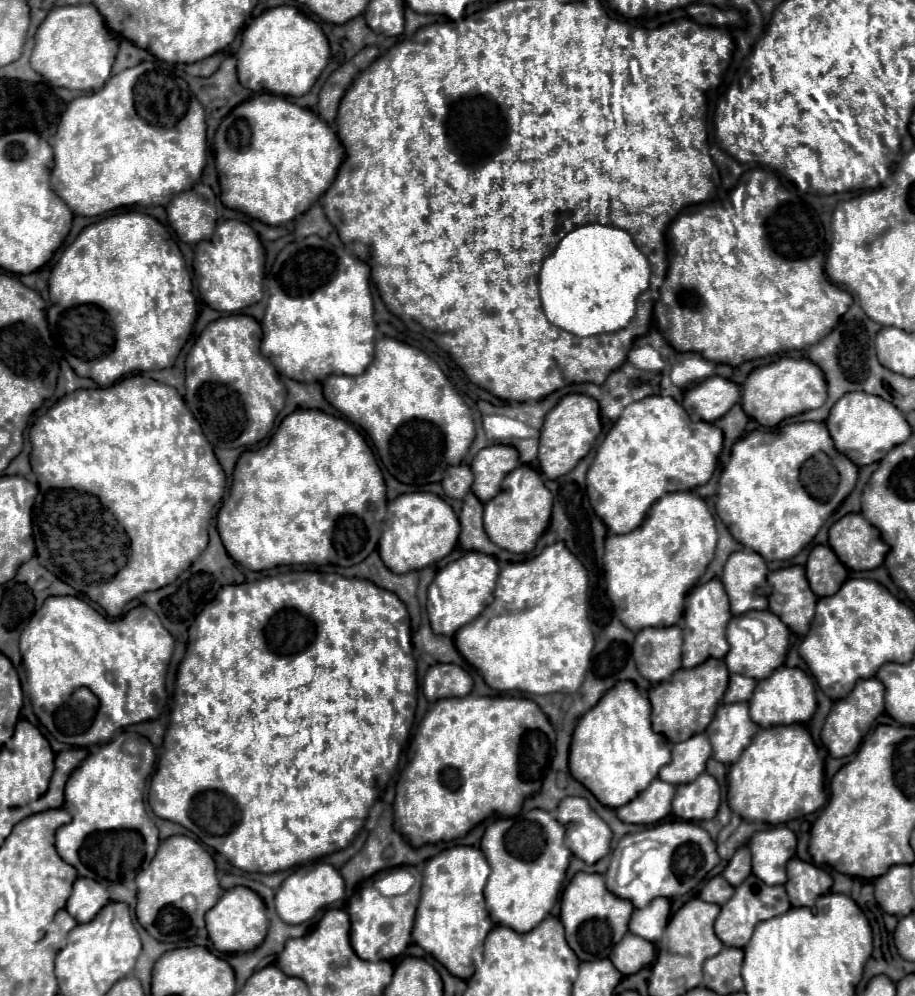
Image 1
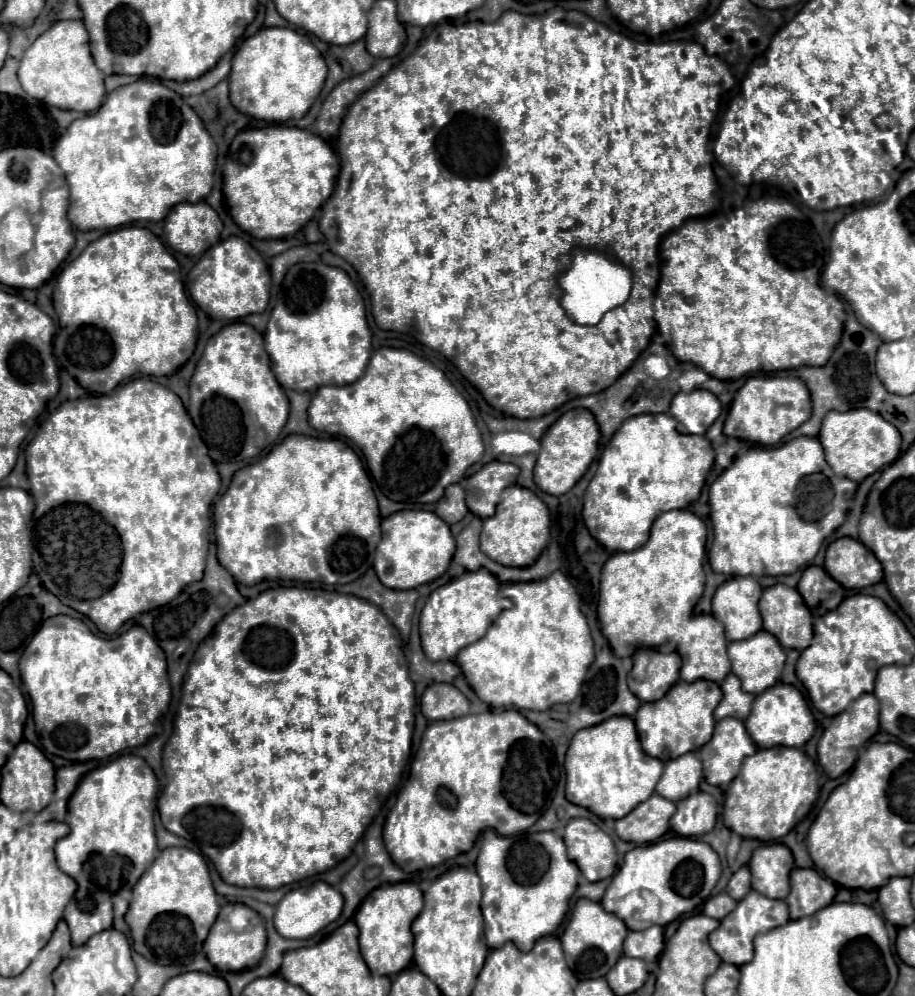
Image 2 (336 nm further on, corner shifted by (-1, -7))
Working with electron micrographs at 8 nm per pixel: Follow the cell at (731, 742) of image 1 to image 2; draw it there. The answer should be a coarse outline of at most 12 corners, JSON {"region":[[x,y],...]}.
{"region":[[717,721],[697,751],[705,781],[727,787],[757,747],[743,721]]}

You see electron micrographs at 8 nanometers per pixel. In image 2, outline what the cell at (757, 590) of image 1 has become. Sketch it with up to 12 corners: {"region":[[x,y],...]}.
{"region":[[733,577],[715,591],[711,615],[727,641],[763,629],[753,577]]}

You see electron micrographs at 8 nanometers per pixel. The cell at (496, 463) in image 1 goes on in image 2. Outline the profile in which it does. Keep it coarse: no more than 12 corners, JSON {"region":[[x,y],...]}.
{"region":[[487,463],[465,481],[469,511],[495,515],[519,467]]}

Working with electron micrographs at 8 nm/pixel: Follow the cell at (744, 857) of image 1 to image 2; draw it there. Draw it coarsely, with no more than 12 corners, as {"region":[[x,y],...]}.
{"region":[[741,867],[725,889],[735,901],[751,891],[751,873]]}

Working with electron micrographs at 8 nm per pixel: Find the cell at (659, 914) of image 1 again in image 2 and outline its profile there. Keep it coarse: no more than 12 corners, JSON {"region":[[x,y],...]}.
{"region":[[663,927],[629,931],[623,943],[627,957],[647,963],[663,951]]}

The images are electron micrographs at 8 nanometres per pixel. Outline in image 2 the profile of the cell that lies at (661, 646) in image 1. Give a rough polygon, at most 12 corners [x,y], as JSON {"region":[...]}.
{"region":[[640,649],[627,679],[641,701],[679,681],[677,653]]}

